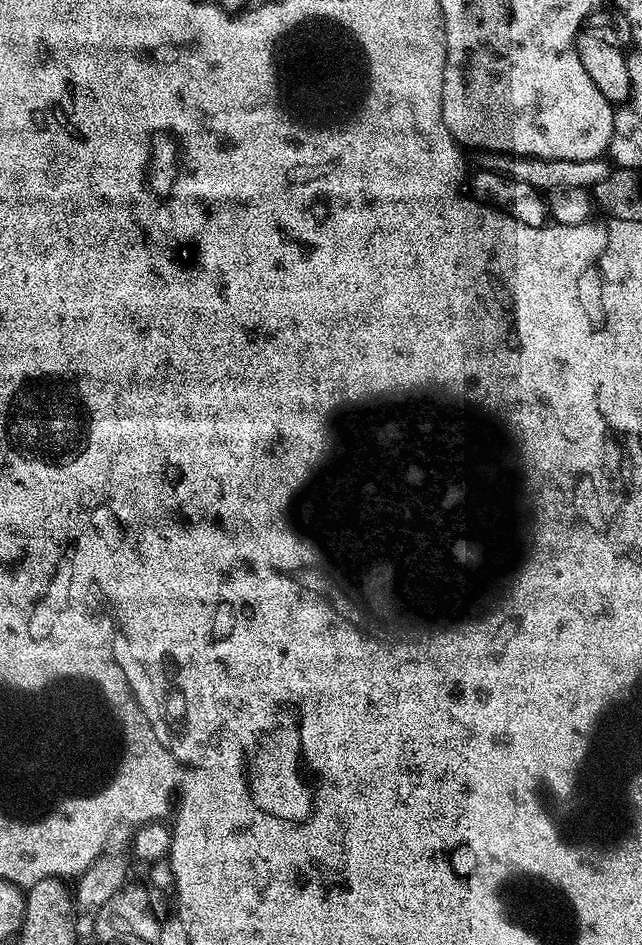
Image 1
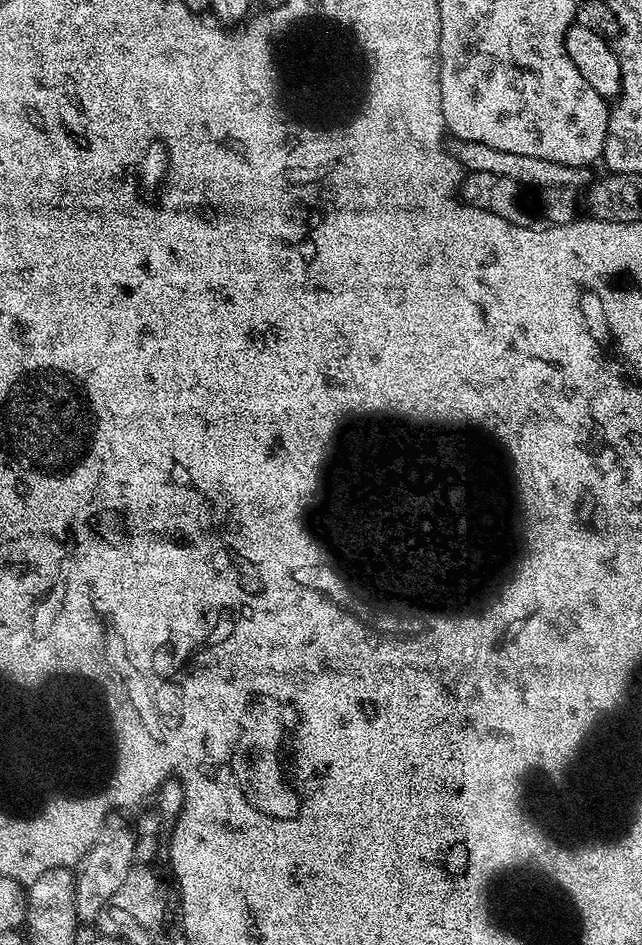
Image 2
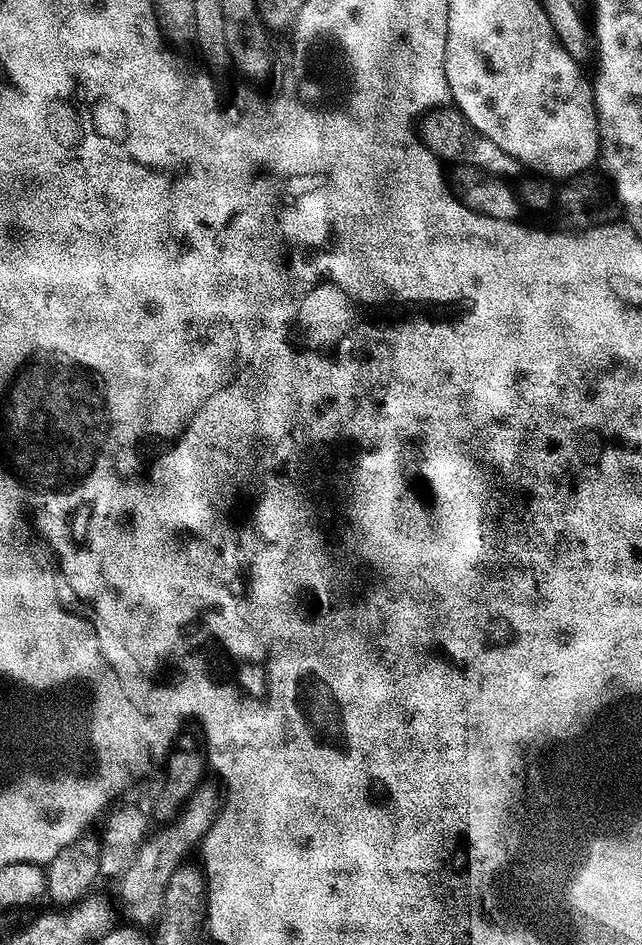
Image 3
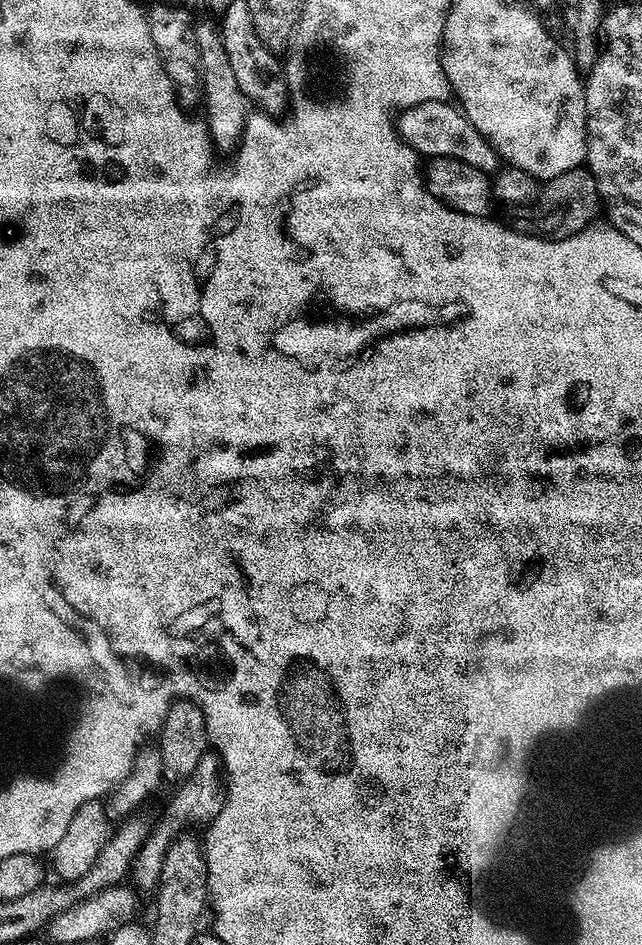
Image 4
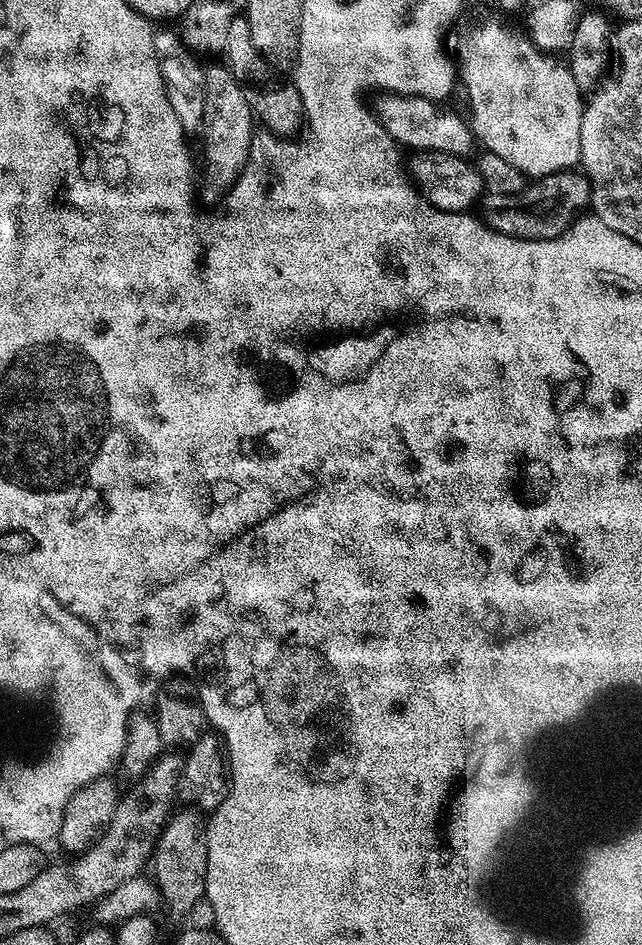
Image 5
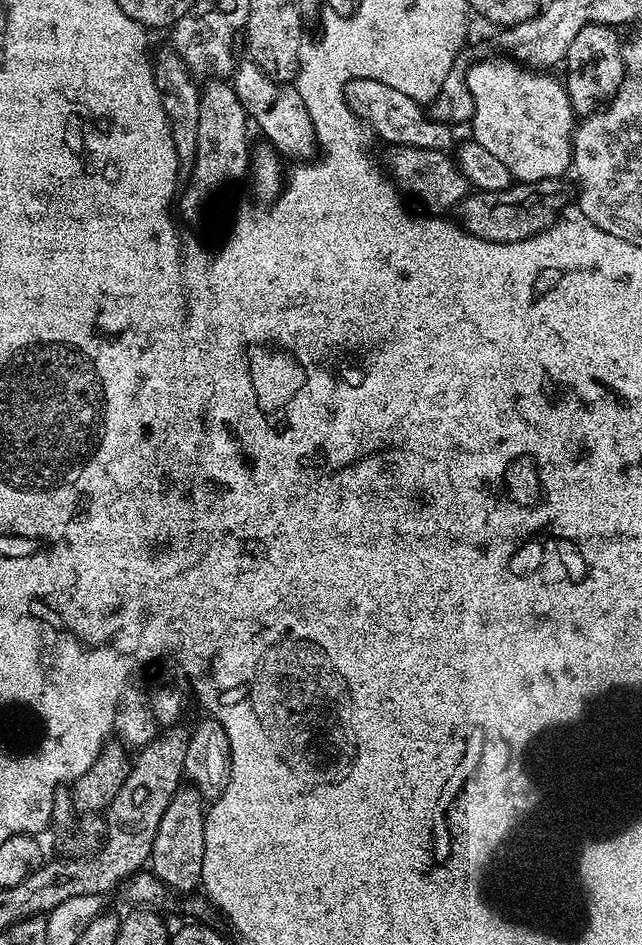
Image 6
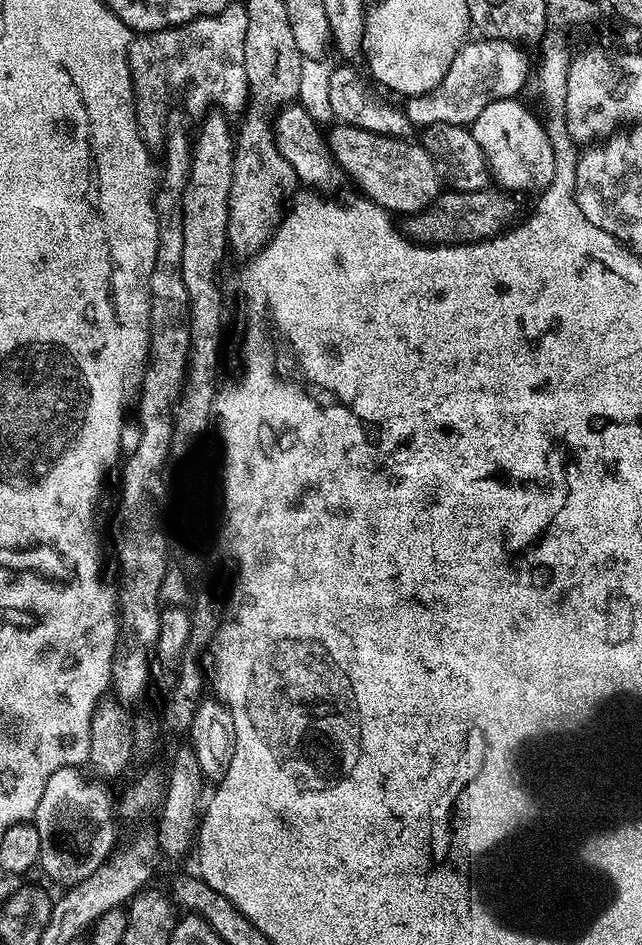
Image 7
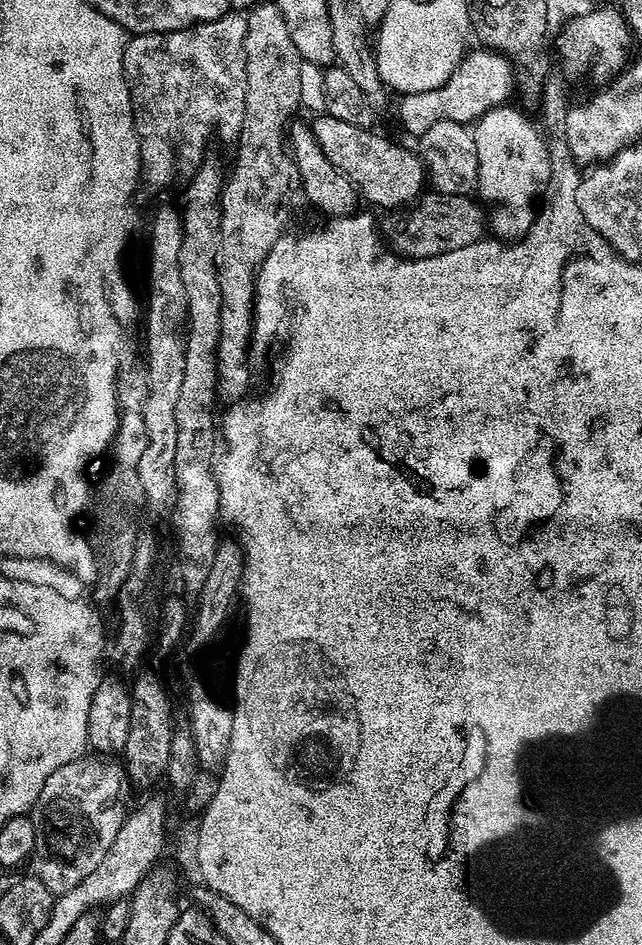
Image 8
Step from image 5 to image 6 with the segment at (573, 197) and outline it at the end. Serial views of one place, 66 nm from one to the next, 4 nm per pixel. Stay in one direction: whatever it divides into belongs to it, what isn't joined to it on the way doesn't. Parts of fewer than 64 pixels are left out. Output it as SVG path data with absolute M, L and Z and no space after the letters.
M559 179L542 180L539 184L529 187L528 192L482 192L469 191L468 195L456 205L454 212L458 214L458 223L464 231L472 236L478 236L490 242L516 242L531 240L539 232L551 228L554 223L552 217L552 200L548 196L556 196L560 192Z

